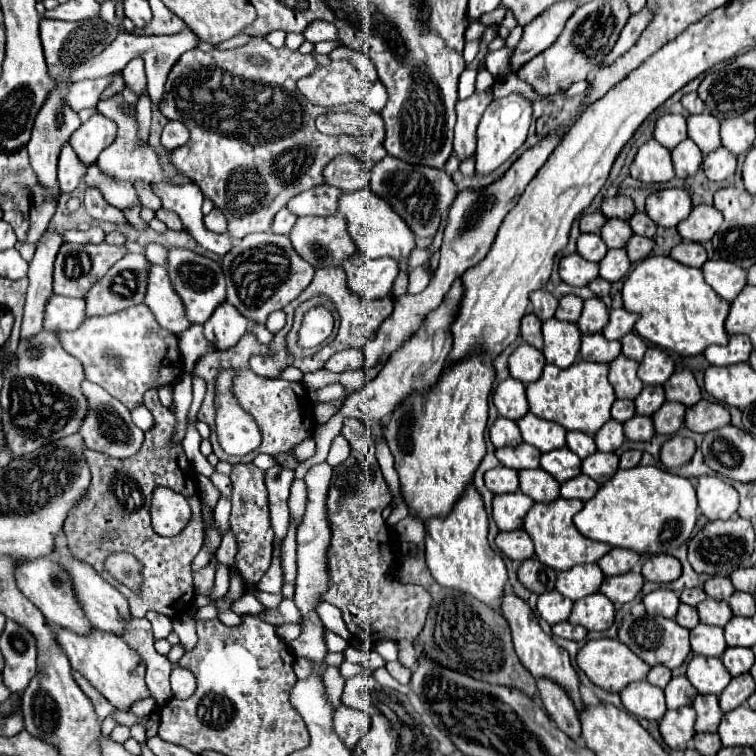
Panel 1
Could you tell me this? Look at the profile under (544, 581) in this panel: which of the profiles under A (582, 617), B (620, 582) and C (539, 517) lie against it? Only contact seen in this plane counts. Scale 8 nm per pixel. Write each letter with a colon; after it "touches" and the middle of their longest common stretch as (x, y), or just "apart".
A: apart
B: apart
C: touches (545, 563)

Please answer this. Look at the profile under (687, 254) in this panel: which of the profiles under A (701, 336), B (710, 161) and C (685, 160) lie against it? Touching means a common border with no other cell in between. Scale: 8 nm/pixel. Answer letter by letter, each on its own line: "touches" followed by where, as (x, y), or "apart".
A: touches (683, 263)
B: apart
C: apart

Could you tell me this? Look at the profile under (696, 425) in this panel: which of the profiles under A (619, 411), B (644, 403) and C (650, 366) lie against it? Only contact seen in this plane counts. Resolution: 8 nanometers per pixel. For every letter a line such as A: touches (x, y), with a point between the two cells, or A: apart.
A: apart
B: apart
C: apart

